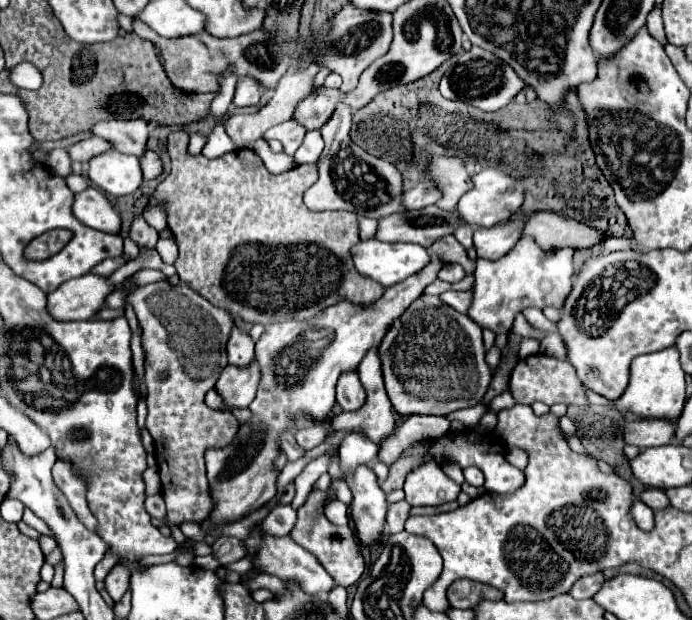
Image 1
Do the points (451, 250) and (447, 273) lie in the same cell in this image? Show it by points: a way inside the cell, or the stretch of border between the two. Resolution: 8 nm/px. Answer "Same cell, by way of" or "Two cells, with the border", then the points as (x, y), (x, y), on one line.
Two cells, with the border (444, 264), (450, 262), (457, 262), (459, 263), (459, 265), (463, 266), (463, 269), (466, 271), (466, 274)

